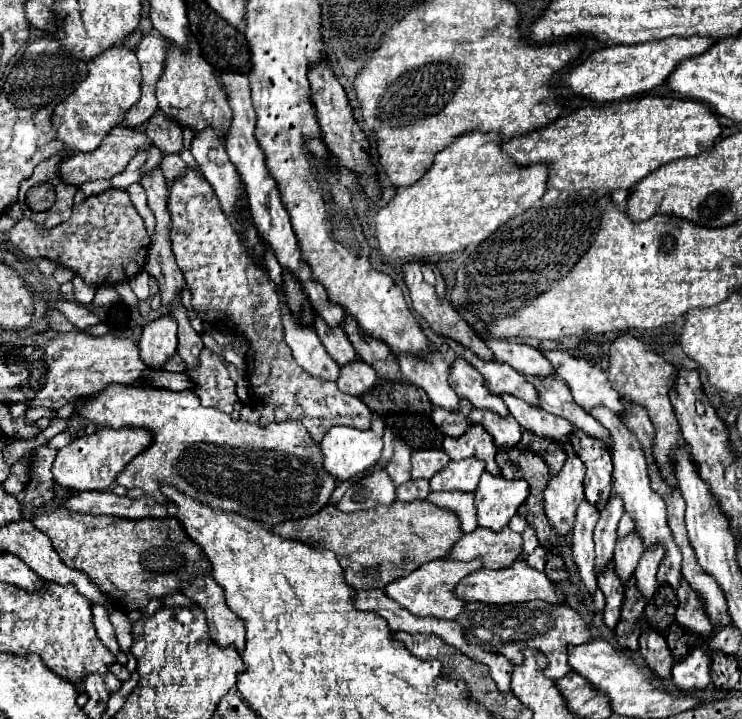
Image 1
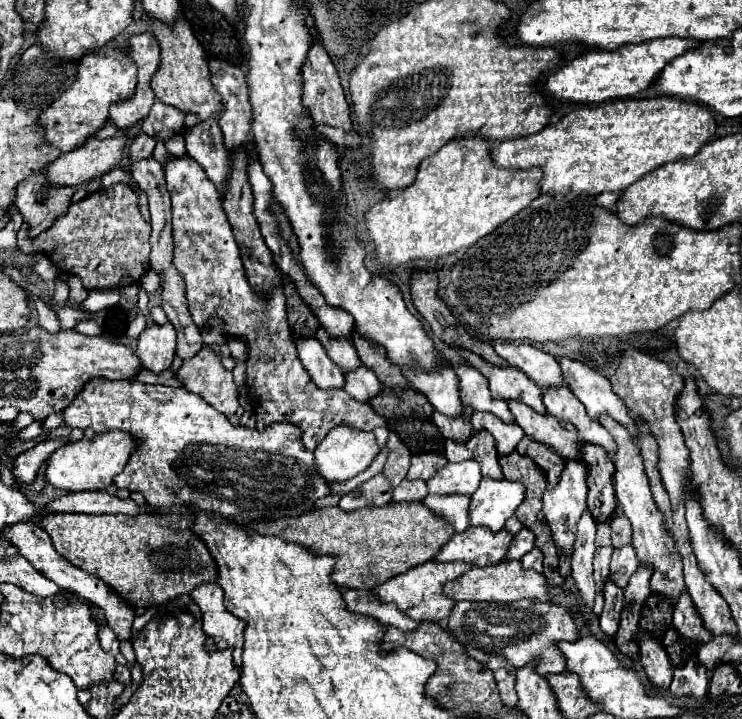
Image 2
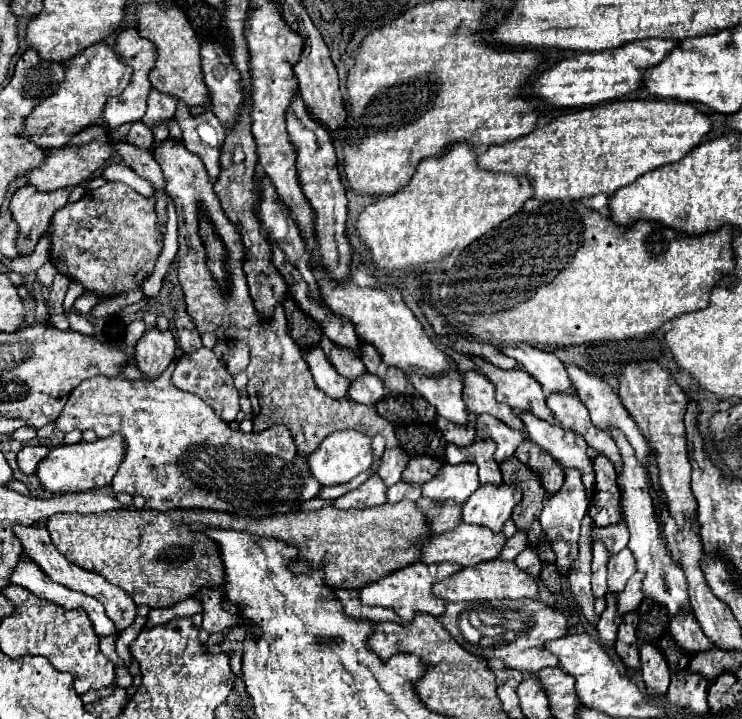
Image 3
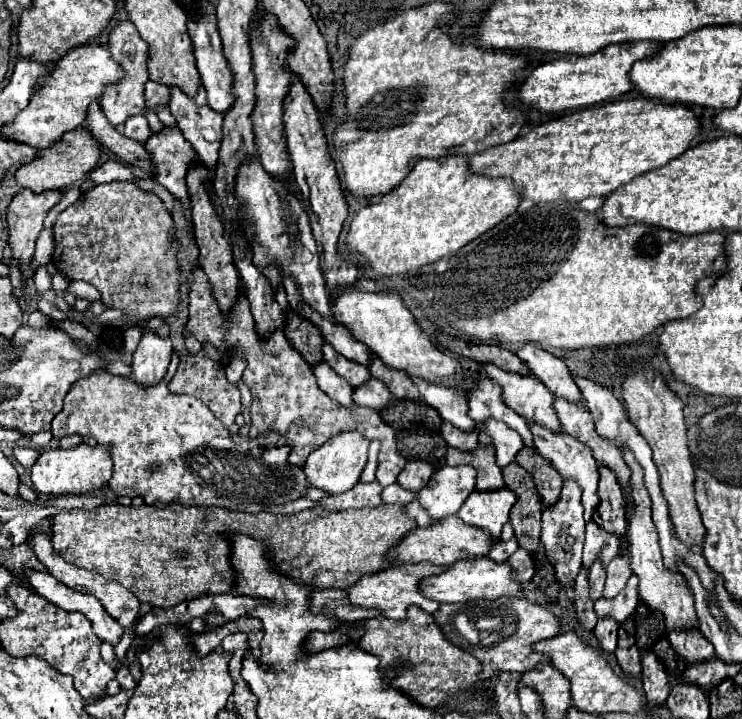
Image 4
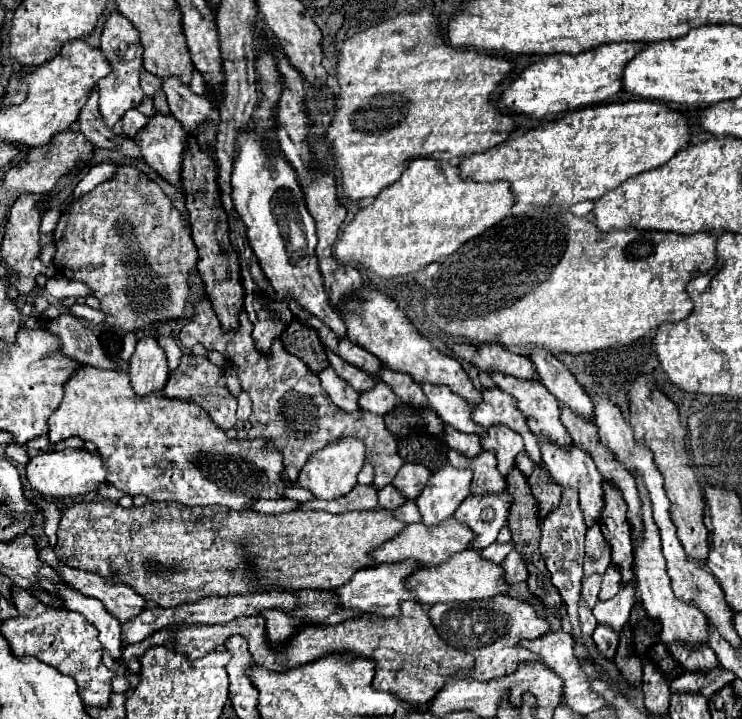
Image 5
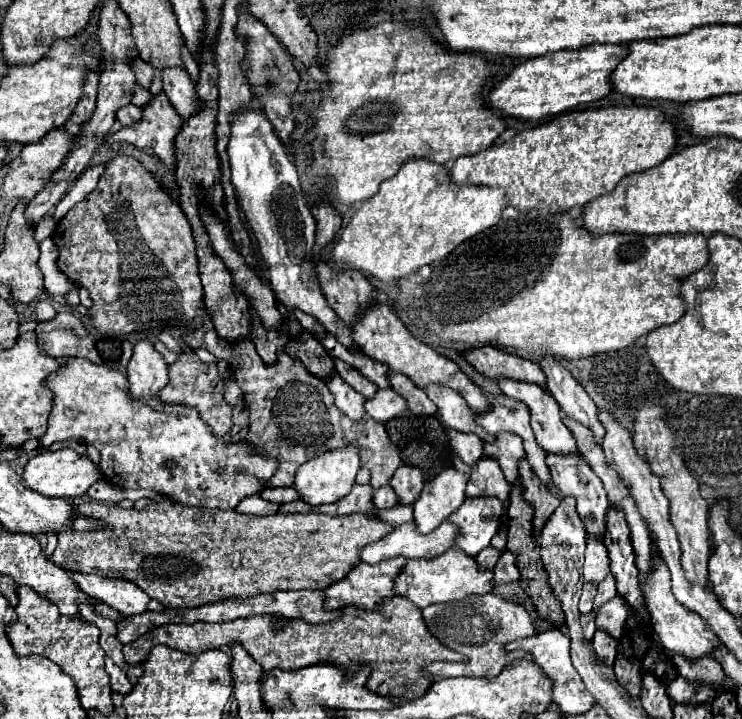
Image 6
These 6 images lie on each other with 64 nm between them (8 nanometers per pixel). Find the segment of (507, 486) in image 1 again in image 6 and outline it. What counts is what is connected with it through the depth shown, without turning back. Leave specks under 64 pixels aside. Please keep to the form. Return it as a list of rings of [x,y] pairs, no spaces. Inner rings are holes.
[[[490,496],[466,498],[464,504],[448,518],[460,526],[458,548],[468,556],[476,556],[482,548],[490,546],[492,536],[500,530],[504,518],[504,502]]]

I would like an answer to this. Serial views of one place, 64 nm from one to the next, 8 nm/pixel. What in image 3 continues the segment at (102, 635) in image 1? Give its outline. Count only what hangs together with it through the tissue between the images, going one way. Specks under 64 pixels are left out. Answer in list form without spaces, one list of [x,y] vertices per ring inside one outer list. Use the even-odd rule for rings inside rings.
[[[116,636],[100,638],[100,650],[102,650],[102,654],[104,654],[104,656],[108,656],[110,660],[120,662],[120,660],[118,660],[118,654],[116,654]]]

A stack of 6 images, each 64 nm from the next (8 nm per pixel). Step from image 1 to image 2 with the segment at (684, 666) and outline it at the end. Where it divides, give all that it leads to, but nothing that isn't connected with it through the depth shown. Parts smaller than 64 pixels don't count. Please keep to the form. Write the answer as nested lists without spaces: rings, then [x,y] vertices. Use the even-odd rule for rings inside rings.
[[[690,658],[684,666],[674,670],[674,680],[670,690],[674,696],[694,696],[702,700],[708,692],[710,672],[698,662],[698,658]]]

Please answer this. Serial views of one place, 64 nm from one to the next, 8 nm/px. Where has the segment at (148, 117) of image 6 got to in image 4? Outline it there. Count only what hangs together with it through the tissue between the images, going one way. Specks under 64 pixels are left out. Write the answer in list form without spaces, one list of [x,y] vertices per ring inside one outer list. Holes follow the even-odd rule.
[[[176,126],[164,128],[160,134],[152,134],[144,148],[150,152],[156,166],[156,182],[162,184],[174,198],[178,198],[184,210],[190,210],[186,174],[196,160],[200,160],[198,154],[192,150],[192,146],[188,146]]]

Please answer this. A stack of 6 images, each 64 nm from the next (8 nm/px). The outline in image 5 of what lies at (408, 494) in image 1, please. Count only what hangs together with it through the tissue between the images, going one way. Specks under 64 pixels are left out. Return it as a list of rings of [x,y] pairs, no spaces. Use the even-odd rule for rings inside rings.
[[[392,484],[384,486],[382,490],[378,490],[378,504],[380,504],[380,508],[394,510],[394,508],[402,506],[404,502],[406,502],[406,498],[404,498]]]

